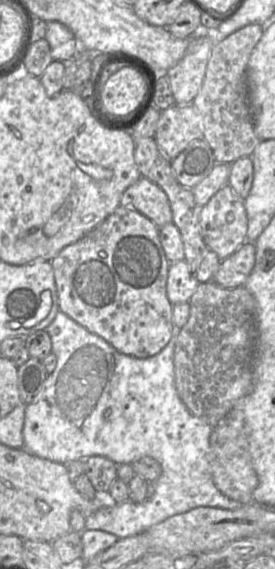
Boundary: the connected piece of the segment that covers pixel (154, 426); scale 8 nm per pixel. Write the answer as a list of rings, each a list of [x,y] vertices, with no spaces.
[[[58,311],[54,320],[45,329],[51,337],[52,352],[57,357],[57,365],[55,370],[48,374],[46,380],[42,384],[39,392],[34,399],[26,405],[23,425],[24,448],[32,454],[53,462],[61,464],[69,464],[75,460],[86,460],[91,456],[103,456],[112,460],[115,464],[132,464],[133,462],[145,456],[150,456],[157,460],[162,468],[160,477],[154,482],[155,493],[151,499],[146,499],[142,503],[134,503],[127,500],[122,503],[110,501],[109,493],[106,494],[106,504],[94,513],[86,516],[85,530],[101,530],[117,536],[119,539],[134,536],[146,532],[150,527],[156,525],[166,519],[188,512],[198,507],[214,507],[228,510],[236,510],[243,504],[236,500],[232,500],[223,495],[214,485],[210,465],[207,461],[207,452],[209,450],[209,440],[213,427],[204,420],[194,416],[184,405],[180,399],[175,386],[175,367],[174,354],[175,345],[180,329],[173,331],[173,334],[161,352],[149,358],[137,358],[124,353],[120,353],[111,344],[105,341],[100,336],[88,331],[86,328],[78,324],[72,318],[67,316],[62,311]]]

